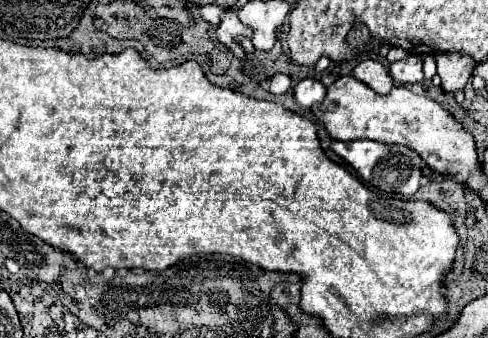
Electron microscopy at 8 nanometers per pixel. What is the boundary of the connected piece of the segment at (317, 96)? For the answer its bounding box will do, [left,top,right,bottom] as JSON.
[293,78,325,108]

